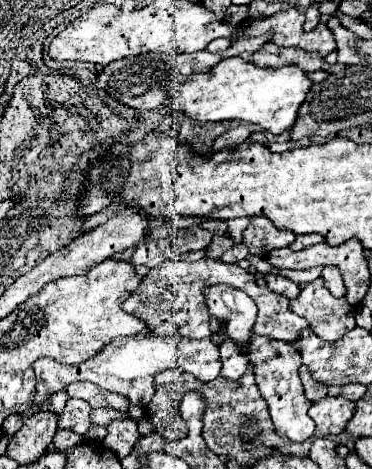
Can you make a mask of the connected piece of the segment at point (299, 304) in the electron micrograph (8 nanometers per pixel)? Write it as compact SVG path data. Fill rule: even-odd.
M318 277L310 283L306 283L300 291L300 295L296 299L290 301L290 311L304 317L310 323L310 329L324 341L336 341L342 335L346 335L352 327L356 327L354 323L354 307L346 301L346 299L336 299L324 285L324 279Z

